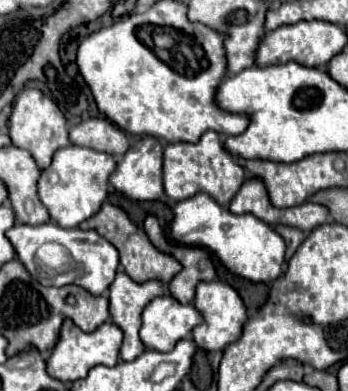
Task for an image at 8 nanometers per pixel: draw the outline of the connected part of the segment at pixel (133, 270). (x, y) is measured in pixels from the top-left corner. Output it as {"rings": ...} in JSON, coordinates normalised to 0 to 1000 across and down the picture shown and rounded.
{"rings":[[[296,519],[284,545],[273,545],[273,555],[256,555],[250,565],[239,565],[227,575],[233,586],[273,586],[284,601],[296,601],[319,627],[330,627],[330,637],[342,642],[342,662],[348,678],[359,688],[359,698],[394,719],[394,724],[417,724],[417,719],[457,719],[457,724],[486,724],[520,688],[520,673],[509,673],[491,652],[474,652],[463,642],[451,642],[434,616],[422,611],[417,591],[394,586],[388,570],[376,570],[376,560],[365,555],[365,545],[319,519]]]}

